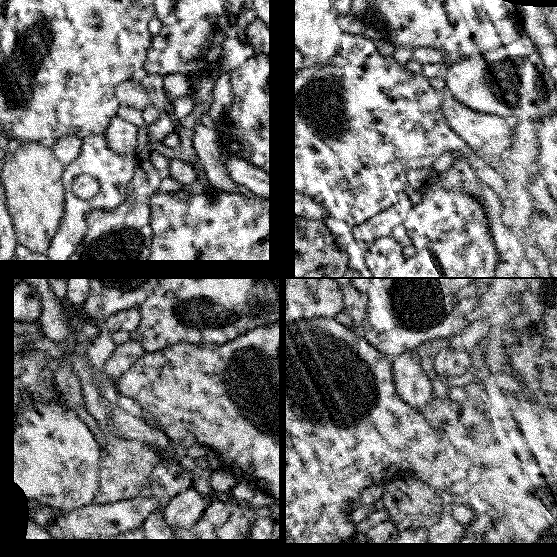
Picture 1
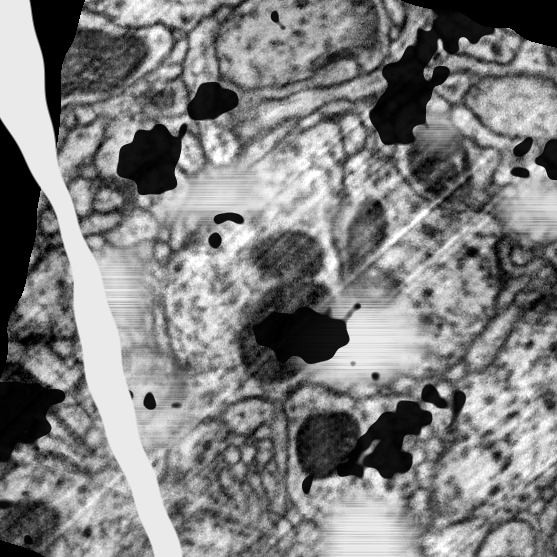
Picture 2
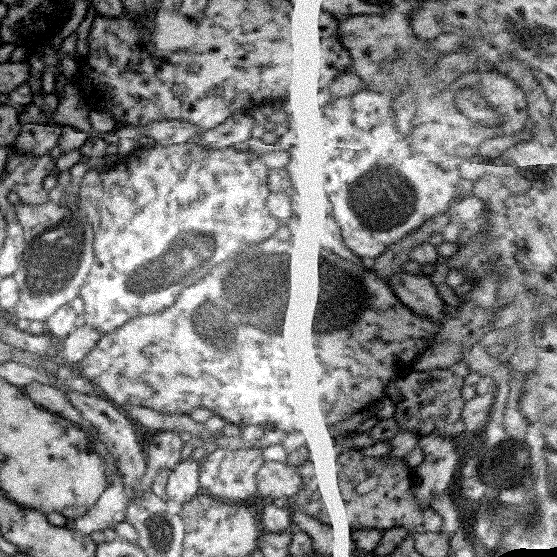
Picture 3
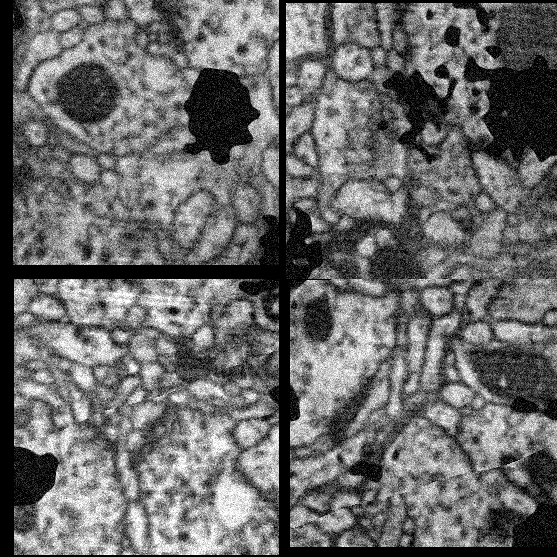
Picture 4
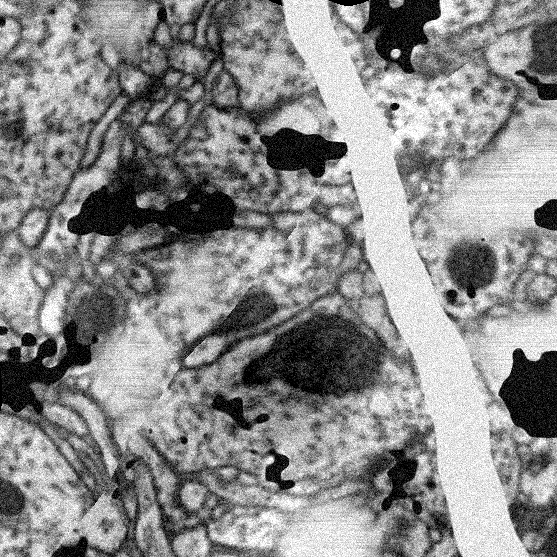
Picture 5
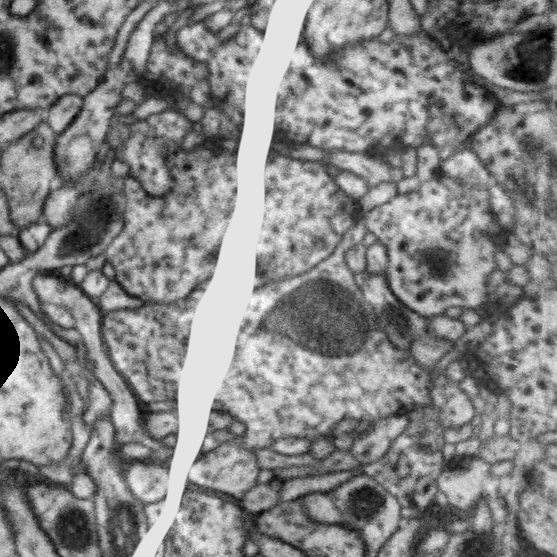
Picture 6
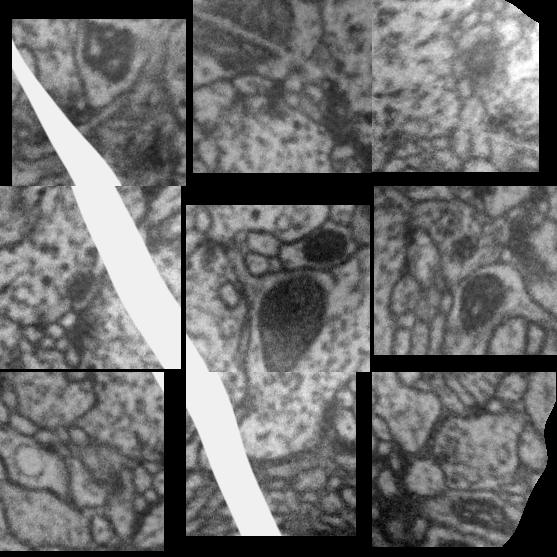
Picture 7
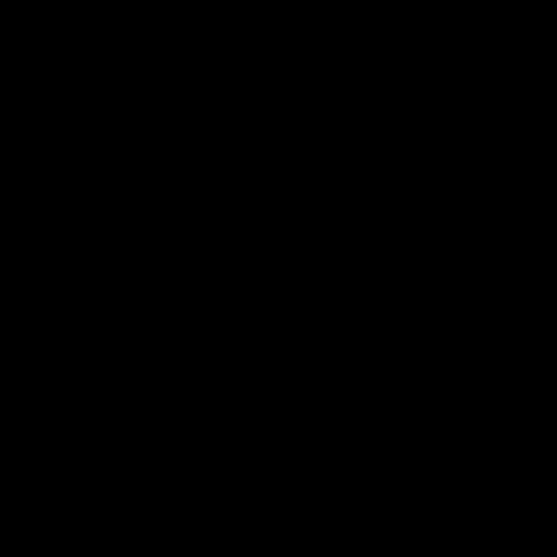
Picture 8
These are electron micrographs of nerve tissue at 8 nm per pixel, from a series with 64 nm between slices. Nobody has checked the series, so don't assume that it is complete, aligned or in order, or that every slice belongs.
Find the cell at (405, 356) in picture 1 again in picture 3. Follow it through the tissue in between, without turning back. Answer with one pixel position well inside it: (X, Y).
(417, 292)

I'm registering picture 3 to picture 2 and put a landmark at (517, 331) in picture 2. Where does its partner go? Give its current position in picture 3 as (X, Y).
(137, 114)

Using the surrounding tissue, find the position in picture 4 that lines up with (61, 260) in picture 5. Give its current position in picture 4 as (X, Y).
(19, 341)

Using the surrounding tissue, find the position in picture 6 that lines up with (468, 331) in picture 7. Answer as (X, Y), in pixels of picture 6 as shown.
(330, 504)

